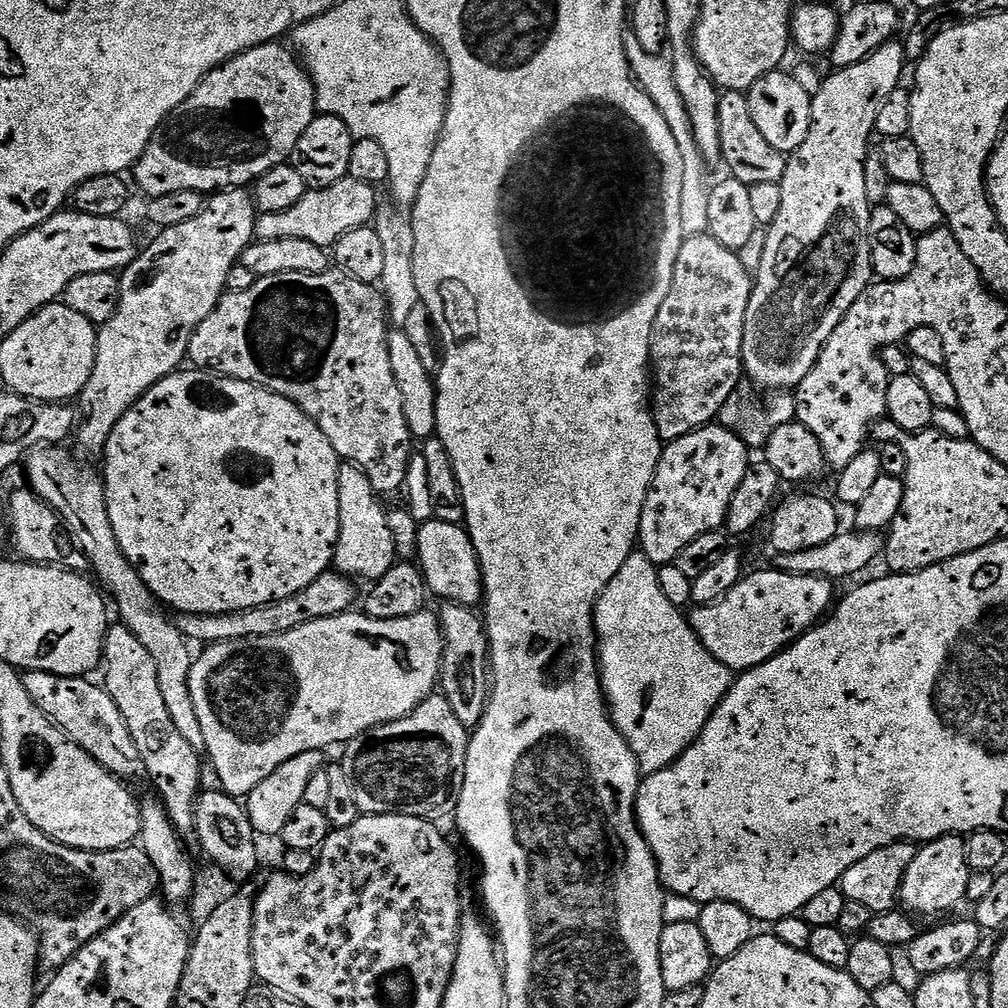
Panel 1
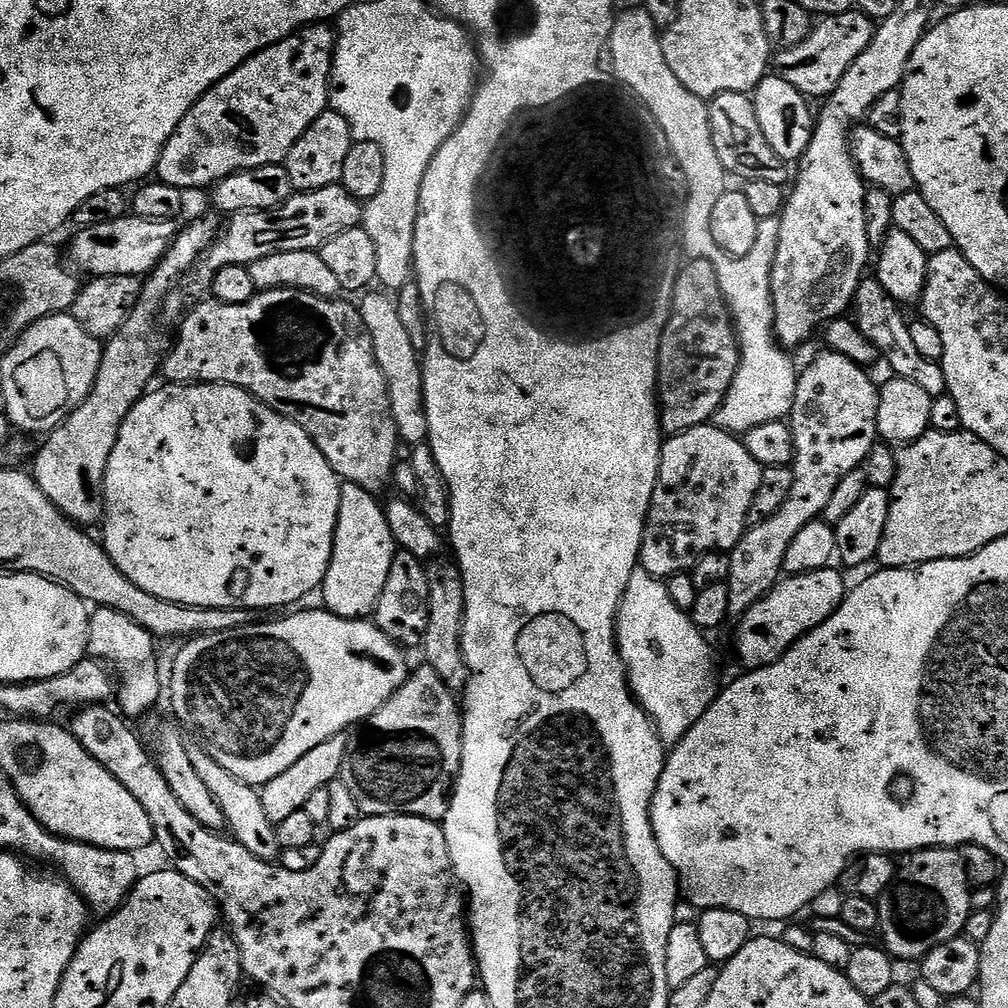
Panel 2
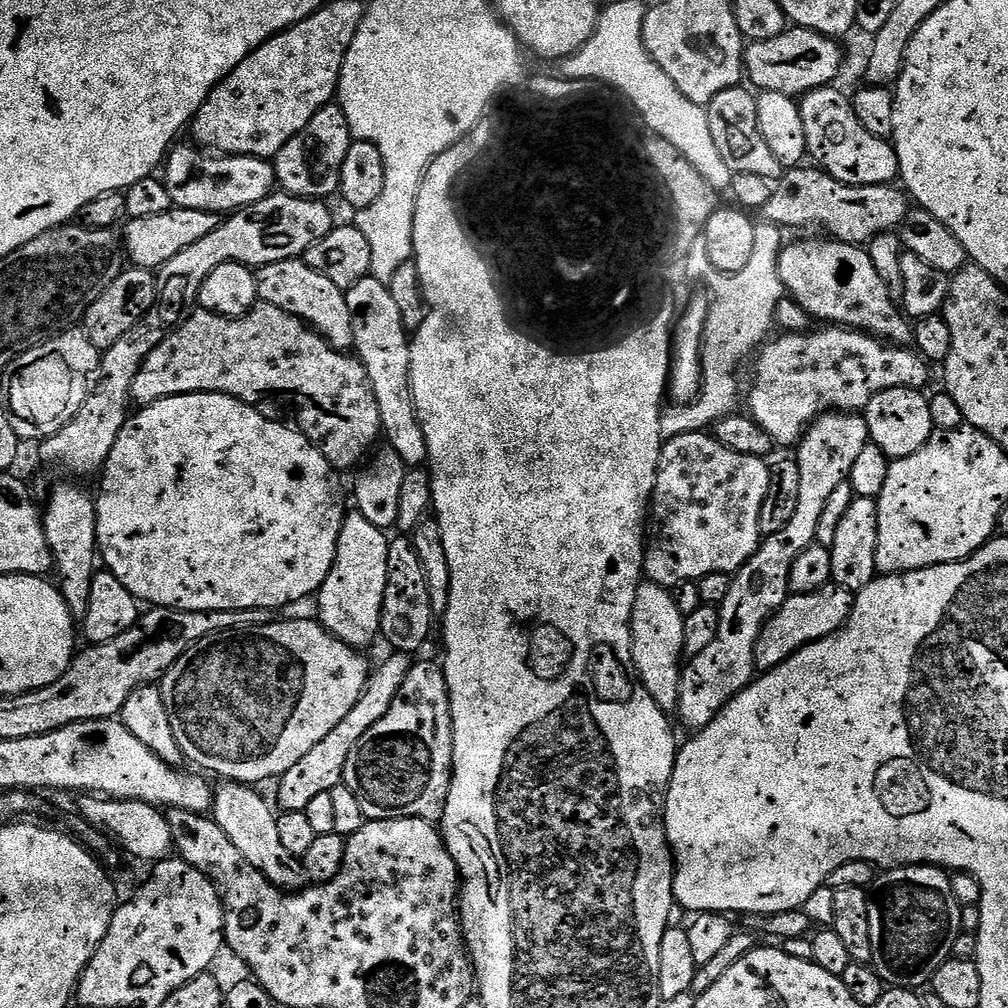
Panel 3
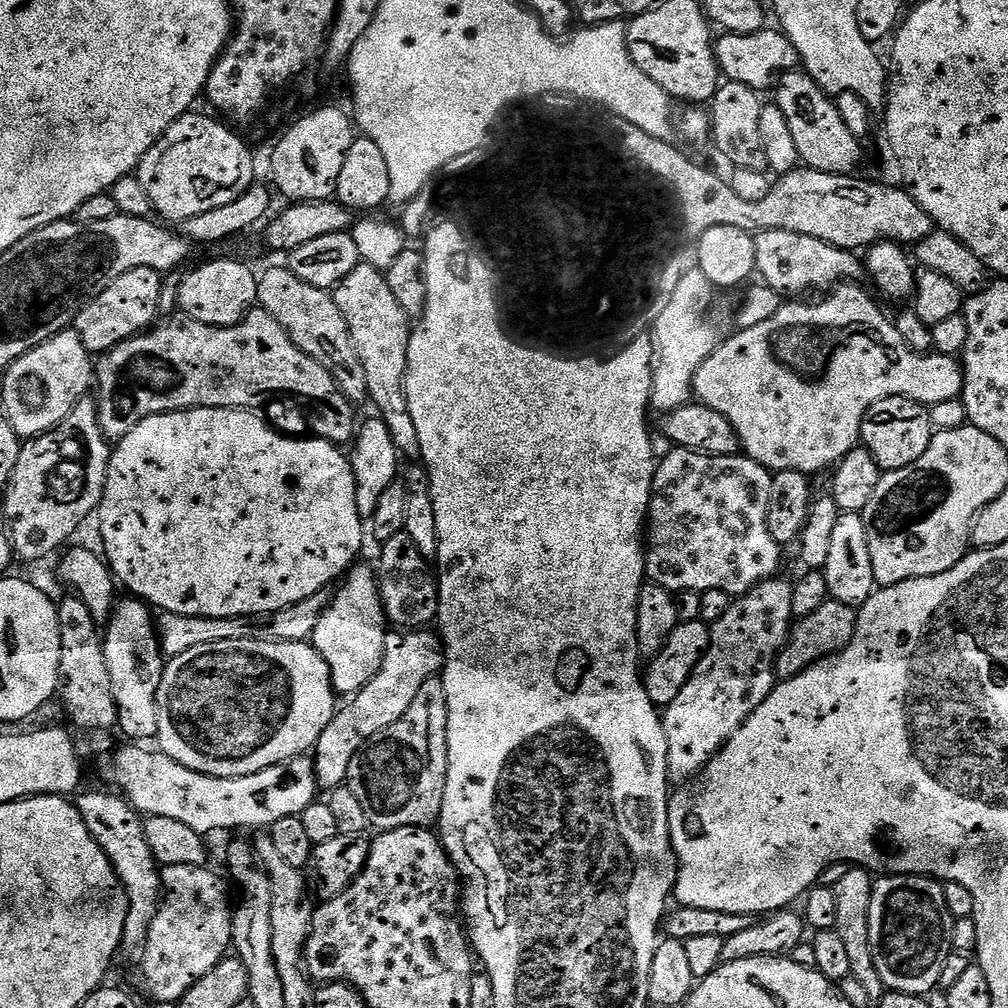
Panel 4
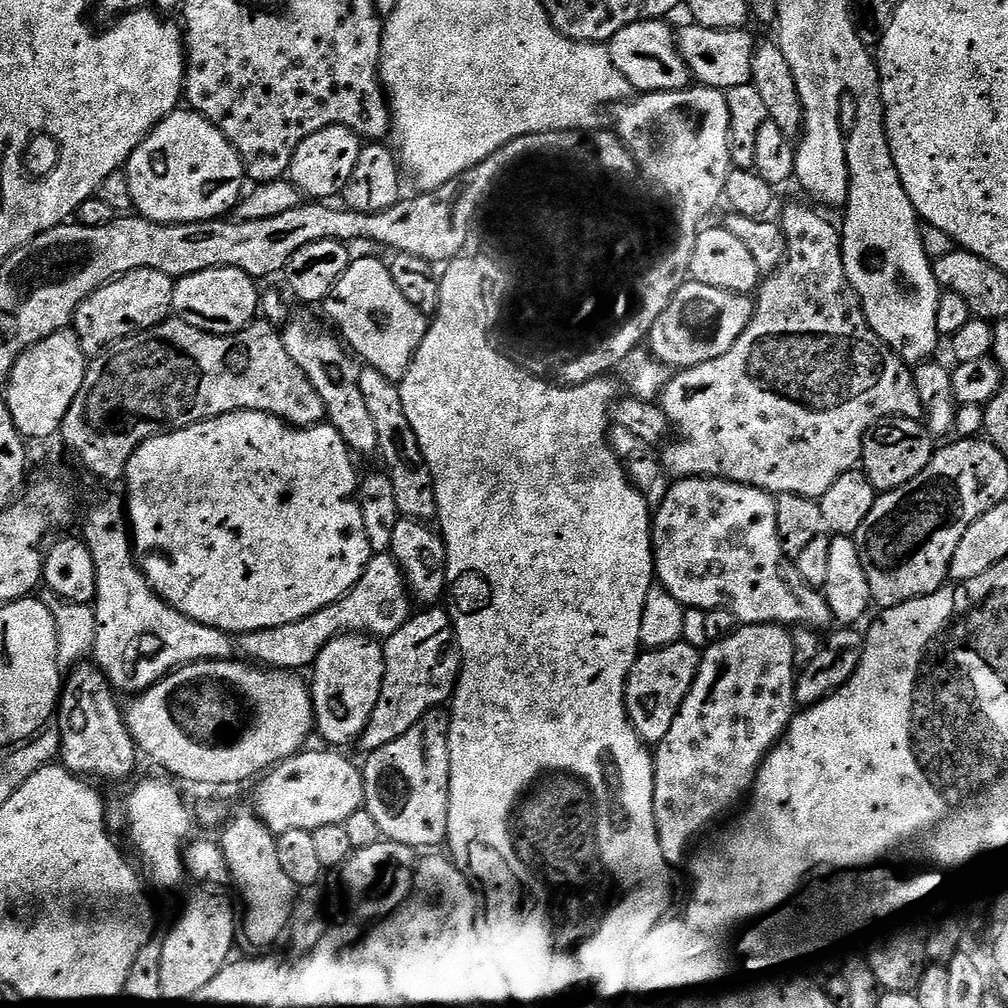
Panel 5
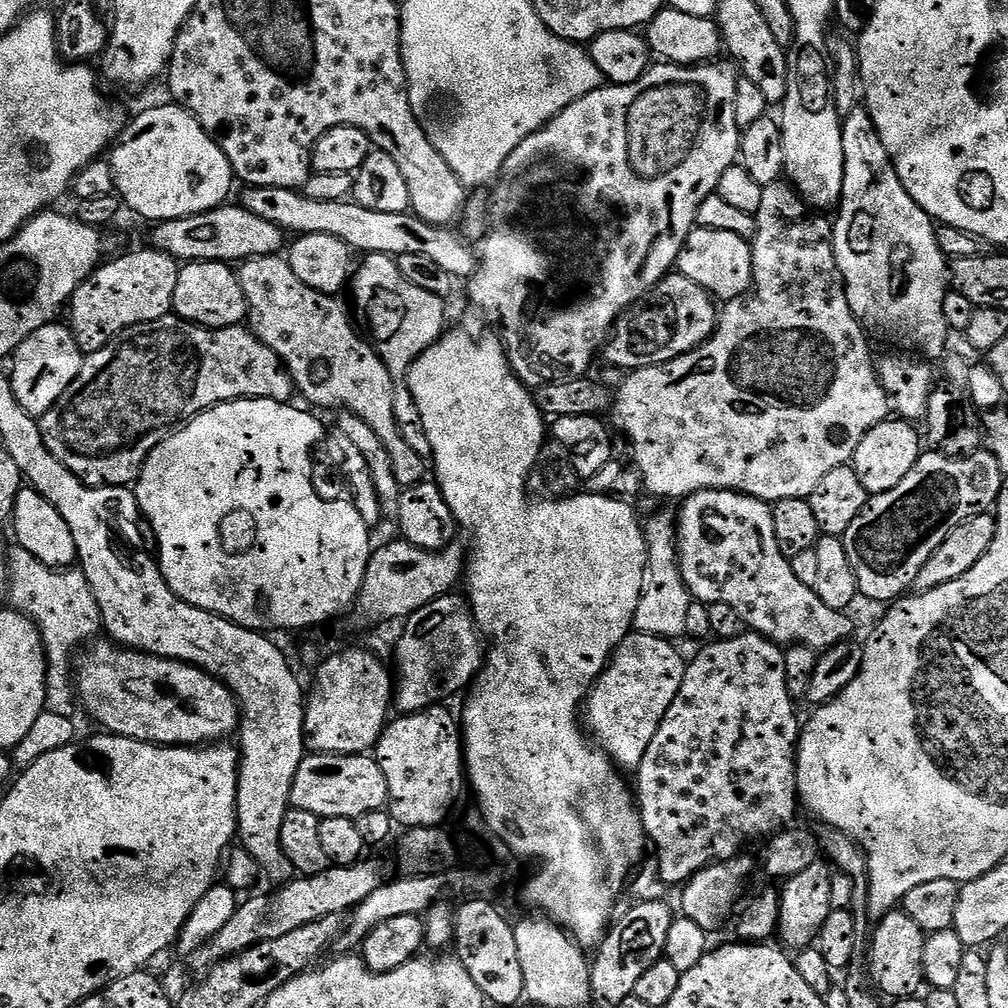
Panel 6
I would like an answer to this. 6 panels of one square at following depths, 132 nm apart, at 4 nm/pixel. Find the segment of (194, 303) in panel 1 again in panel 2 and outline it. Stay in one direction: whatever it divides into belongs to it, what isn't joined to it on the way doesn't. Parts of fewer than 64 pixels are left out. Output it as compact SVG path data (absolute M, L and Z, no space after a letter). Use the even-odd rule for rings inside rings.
M196 220L193 224L181 227L166 254L156 268L147 276L143 277L140 286L140 297L130 318L118 330L118 334L112 337L103 345L100 354L100 365L94 386L90 394L82 403L67 416L65 420L52 432L47 433L44 445L40 453L31 461L30 474L36 480L36 485L50 498L50 502L61 512L66 519L71 520L77 526L89 526L88 524L99 525L104 519L104 479L106 478L106 462L110 462L110 454L114 454L114 442L118 442L118 434L126 414L140 399L149 391L151 382L162 368L162 361L166 355L166 343L160 328L156 325L156 315L164 304L164 299L177 288L187 277L188 273L200 263L201 256L207 252L209 246L216 241L218 235L218 224L212 220Z

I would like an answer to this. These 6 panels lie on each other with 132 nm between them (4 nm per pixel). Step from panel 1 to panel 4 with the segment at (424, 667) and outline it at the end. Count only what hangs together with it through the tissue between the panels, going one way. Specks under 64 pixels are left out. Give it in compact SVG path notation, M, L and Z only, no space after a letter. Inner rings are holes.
M267 638L268 640L243 640L209 642L205 645L199 644L185 652L175 653L165 663L162 682L155 689L156 704L155 711L158 712L158 737L159 751L165 756L174 758L182 766L186 766L195 772L201 772L207 776L245 776L246 774L258 774L258 770L266 770L266 766L274 766L278 762L286 762L295 756L311 753L315 749L318 738L326 726L336 717L338 711L338 693L332 685L332 675L318 650L311 643L303 640L288 641Z

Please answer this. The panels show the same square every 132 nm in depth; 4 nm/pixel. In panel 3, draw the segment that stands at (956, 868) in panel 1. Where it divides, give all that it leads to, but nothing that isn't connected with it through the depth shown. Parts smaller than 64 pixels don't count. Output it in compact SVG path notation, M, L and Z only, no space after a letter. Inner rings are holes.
M910 864L907 868L894 868L881 873L876 880L876 887L877 886L883 893L881 894L880 899L873 899L870 906L870 932L873 968L875 968L887 985L895 987L920 988L922 987L920 985L923 983L924 985L929 983L937 969L939 969L941 965L943 965L945 961L952 956L953 944L962 931L961 914L963 912L963 907L957 899L954 898L951 875L949 875L945 869L936 867L935 864Z

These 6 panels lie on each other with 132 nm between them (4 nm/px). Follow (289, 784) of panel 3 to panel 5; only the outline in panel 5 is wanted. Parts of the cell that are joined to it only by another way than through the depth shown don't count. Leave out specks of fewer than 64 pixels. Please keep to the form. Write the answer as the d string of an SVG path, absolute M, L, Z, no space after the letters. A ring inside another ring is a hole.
M428 606L412 614L383 645L386 674L378 702L362 732L368 750L380 748L386 741L410 730L410 726L440 702L444 691L446 696L460 674L461 658L452 631L452 618L443 607Z

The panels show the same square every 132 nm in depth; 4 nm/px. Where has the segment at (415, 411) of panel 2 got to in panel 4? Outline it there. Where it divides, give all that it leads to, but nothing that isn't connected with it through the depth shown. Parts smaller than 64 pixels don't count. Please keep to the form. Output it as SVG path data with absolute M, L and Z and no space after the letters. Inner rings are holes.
M363 262L334 289L334 295L338 310L342 310L342 318L346 318L356 357L362 362L362 370L366 370L368 400L376 403L375 411L389 427L398 452L405 457L419 457L418 430L414 430L414 418L410 418L404 393L408 343L413 333L413 329L408 328L409 316L404 313L402 306L398 306L398 298L394 298L394 290L390 290L387 275L381 269Z

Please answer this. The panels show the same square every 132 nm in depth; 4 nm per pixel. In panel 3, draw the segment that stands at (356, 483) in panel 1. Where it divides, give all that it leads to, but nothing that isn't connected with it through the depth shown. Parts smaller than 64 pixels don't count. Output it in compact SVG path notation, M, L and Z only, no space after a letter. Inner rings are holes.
M357 510L347 513L338 534L336 561L322 582L319 623L351 648L364 650L380 636L380 615L386 594L386 554L389 537L385 529L374 526Z

